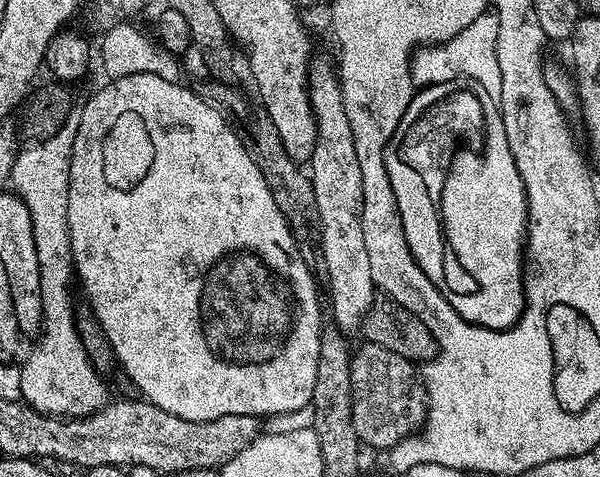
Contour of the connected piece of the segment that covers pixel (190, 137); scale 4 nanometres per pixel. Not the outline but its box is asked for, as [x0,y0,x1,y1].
[69,74,319,422]

